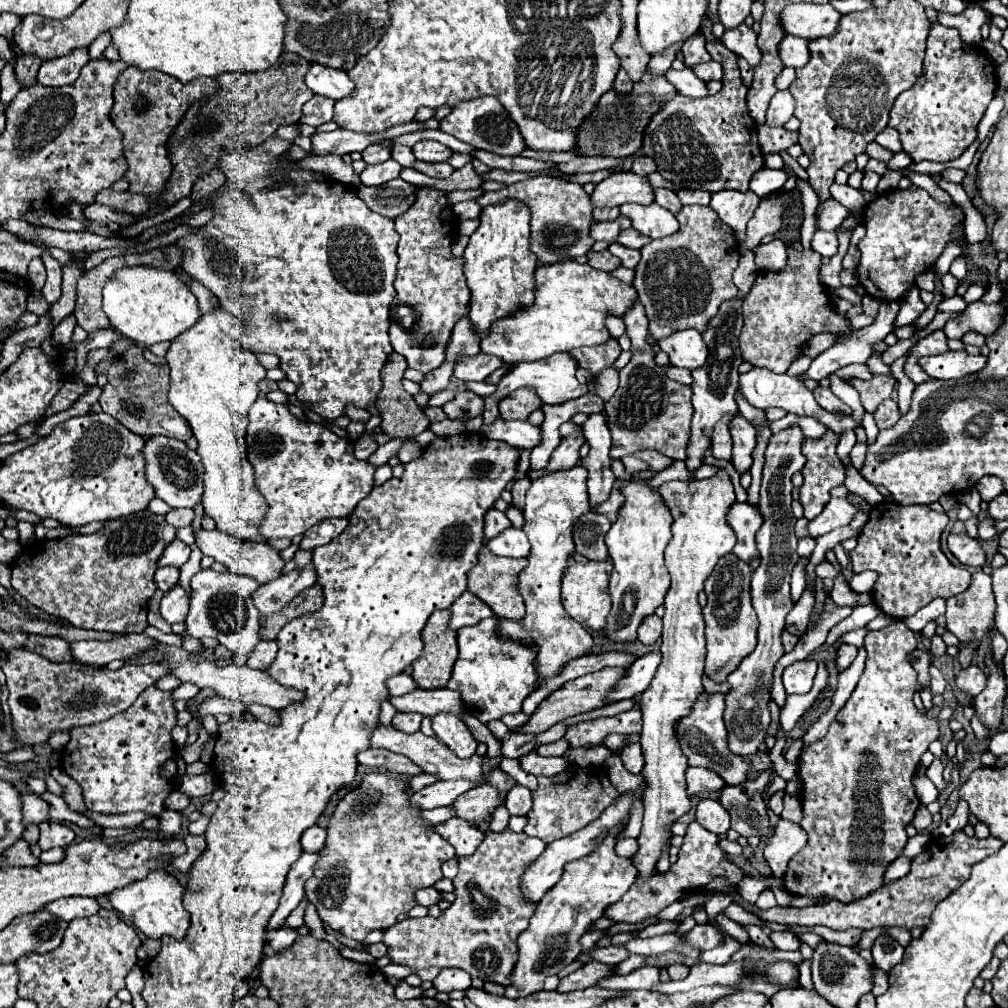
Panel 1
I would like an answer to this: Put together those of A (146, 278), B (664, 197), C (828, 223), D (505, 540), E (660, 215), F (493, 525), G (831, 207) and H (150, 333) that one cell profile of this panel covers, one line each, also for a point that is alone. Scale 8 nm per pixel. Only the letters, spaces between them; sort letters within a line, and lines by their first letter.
A H
B
C G
D
E
F

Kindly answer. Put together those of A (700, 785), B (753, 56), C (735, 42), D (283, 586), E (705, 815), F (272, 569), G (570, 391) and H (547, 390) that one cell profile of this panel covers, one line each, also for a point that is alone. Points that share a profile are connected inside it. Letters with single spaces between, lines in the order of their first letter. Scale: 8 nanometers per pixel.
A
B C
D
E
F
G H

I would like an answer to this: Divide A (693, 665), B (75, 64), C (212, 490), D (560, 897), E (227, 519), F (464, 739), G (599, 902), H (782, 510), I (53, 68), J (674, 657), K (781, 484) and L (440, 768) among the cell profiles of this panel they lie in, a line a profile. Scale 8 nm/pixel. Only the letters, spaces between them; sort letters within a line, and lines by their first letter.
A J
B I
C E
D G
F
H K
L

